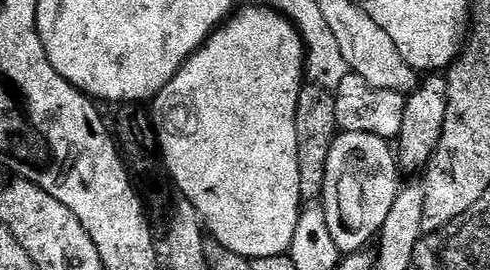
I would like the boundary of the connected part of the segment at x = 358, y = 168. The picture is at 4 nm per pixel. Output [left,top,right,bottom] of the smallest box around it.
[321,132,401,254]

